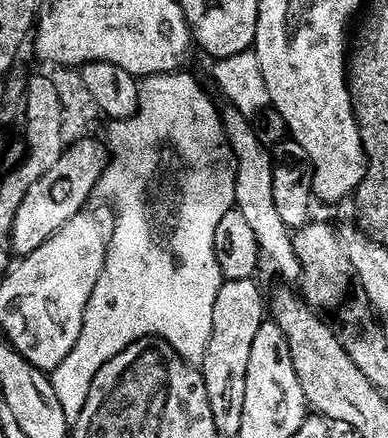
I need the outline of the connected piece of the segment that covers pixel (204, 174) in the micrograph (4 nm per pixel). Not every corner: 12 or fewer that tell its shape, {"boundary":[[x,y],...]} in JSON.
{"boundary":[[152,75],[110,124],[117,212],[73,353],[163,339],[202,364],[236,162],[193,76]]}

